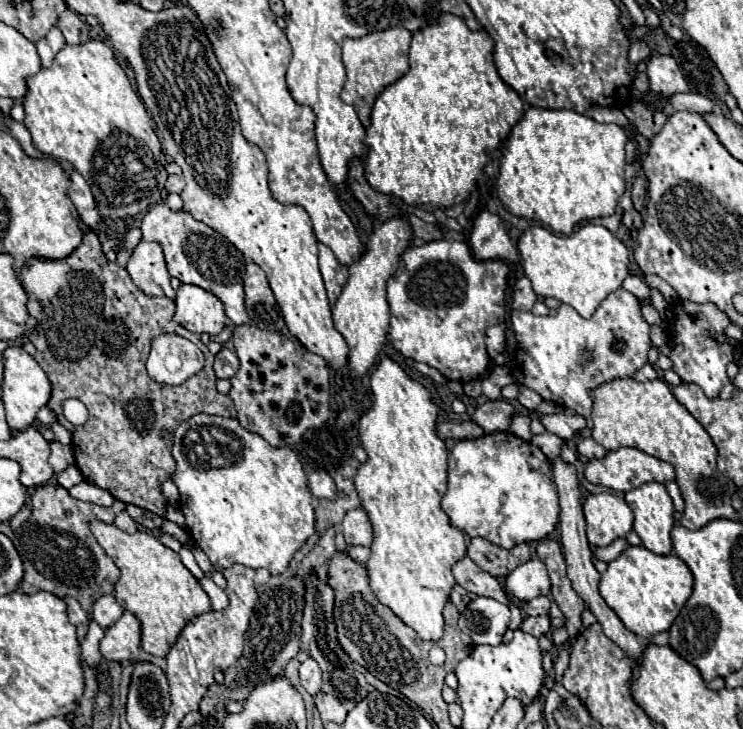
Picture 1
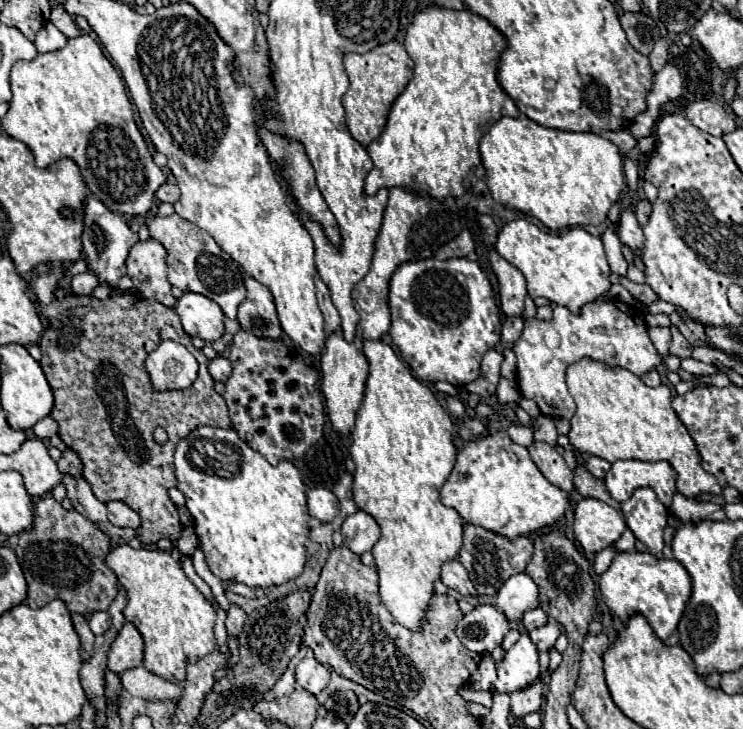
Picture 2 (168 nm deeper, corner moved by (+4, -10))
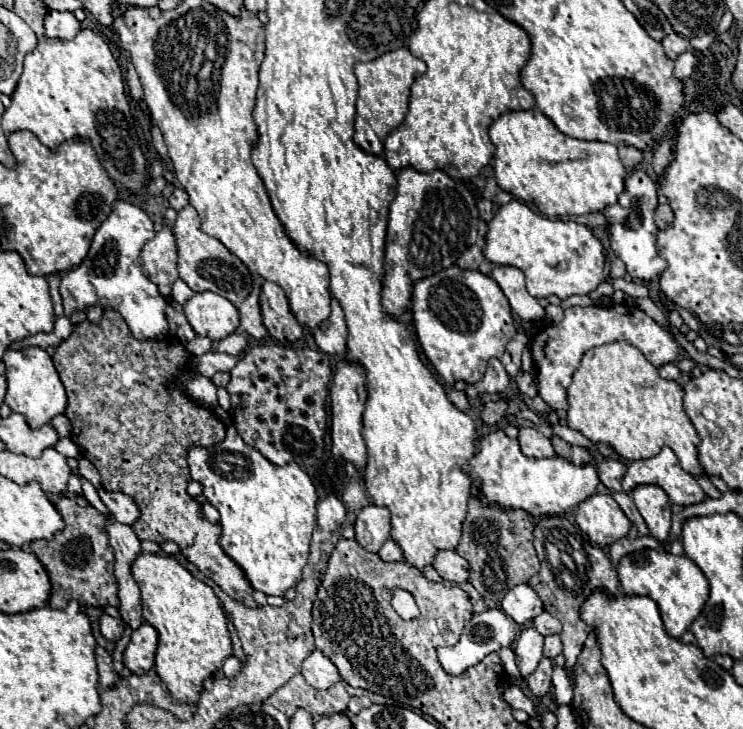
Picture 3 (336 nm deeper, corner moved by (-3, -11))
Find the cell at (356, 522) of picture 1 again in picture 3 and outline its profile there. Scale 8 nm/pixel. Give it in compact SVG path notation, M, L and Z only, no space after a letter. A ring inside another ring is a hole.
M366 506L360 510L356 518L356 540L362 548L370 552L378 552L382 544L390 538L390 510L384 506Z

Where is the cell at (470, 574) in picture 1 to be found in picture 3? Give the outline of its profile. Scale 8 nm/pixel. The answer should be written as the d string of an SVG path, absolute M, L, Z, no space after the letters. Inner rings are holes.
M438 550L438 554L434 556L432 566L438 570L438 574L446 580L446 582L454 582L454 584L462 584L468 580L468 570L470 566L466 564L466 560L462 556L458 556L454 550Z

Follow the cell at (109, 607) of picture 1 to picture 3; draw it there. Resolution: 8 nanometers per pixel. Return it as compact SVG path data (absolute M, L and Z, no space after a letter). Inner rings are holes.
M102 614L100 618L100 632L106 640L110 642L118 642L122 638L122 632L124 632L124 622L118 620L118 618L112 618L108 614Z

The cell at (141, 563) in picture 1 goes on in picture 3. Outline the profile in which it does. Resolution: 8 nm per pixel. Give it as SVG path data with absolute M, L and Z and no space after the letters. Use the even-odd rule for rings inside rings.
M140 554L132 564L132 576L142 590L144 620L160 634L156 674L166 684L174 702L196 704L204 682L222 668L228 656L232 656L232 640L220 598L208 584L192 576L166 554Z

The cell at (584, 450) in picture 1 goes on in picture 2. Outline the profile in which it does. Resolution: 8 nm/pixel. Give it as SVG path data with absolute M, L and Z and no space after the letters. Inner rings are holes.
M589 457L587 463L585 463L585 467L589 469L589 473L591 473L595 479L603 479L611 465L609 465L605 459L601 459L601 457Z

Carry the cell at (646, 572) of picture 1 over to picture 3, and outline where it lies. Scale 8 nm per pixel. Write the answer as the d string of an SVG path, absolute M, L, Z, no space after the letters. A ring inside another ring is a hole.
M640 550L624 556L618 564L618 578L624 594L650 596L658 604L664 630L674 638L680 638L698 618L710 592L706 576L688 556L674 556L658 550Z

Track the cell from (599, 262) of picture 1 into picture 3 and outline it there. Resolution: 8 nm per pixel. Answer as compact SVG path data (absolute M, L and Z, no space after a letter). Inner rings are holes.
M510 200L496 210L494 218L488 222L482 252L492 264L522 270L528 292L534 298L558 296L564 300L574 294L590 294L606 278L604 246L592 236L588 226L570 220L550 220L518 200Z

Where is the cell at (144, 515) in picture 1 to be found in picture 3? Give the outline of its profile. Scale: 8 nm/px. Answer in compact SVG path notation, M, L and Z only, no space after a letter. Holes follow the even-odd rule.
M100 488L98 494L106 508L110 510L110 514L114 516L114 520L128 526L134 524L134 520L138 518L138 506L134 504L134 500L130 500L130 496L126 496L124 492L108 492L104 488Z

